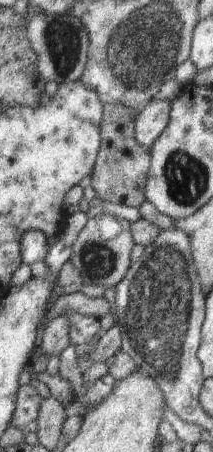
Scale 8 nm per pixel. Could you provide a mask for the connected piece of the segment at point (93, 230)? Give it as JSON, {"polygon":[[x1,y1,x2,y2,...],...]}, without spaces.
{"polygon":[[116,215,98,216,87,221,85,228,79,232,75,244,71,246,70,258,75,270,79,271,83,284,101,286,108,290,121,282,131,264,131,250,135,246,130,228,129,221]]}

